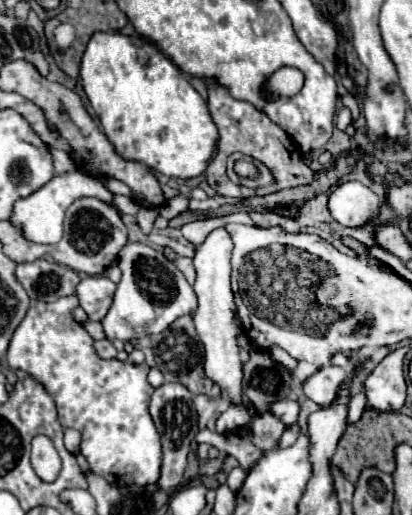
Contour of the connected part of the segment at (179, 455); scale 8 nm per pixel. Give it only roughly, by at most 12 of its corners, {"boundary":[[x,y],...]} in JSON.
{"boundary":[[180,383],[152,393],[160,433],[158,489],[178,489],[198,433],[192,395]]}

